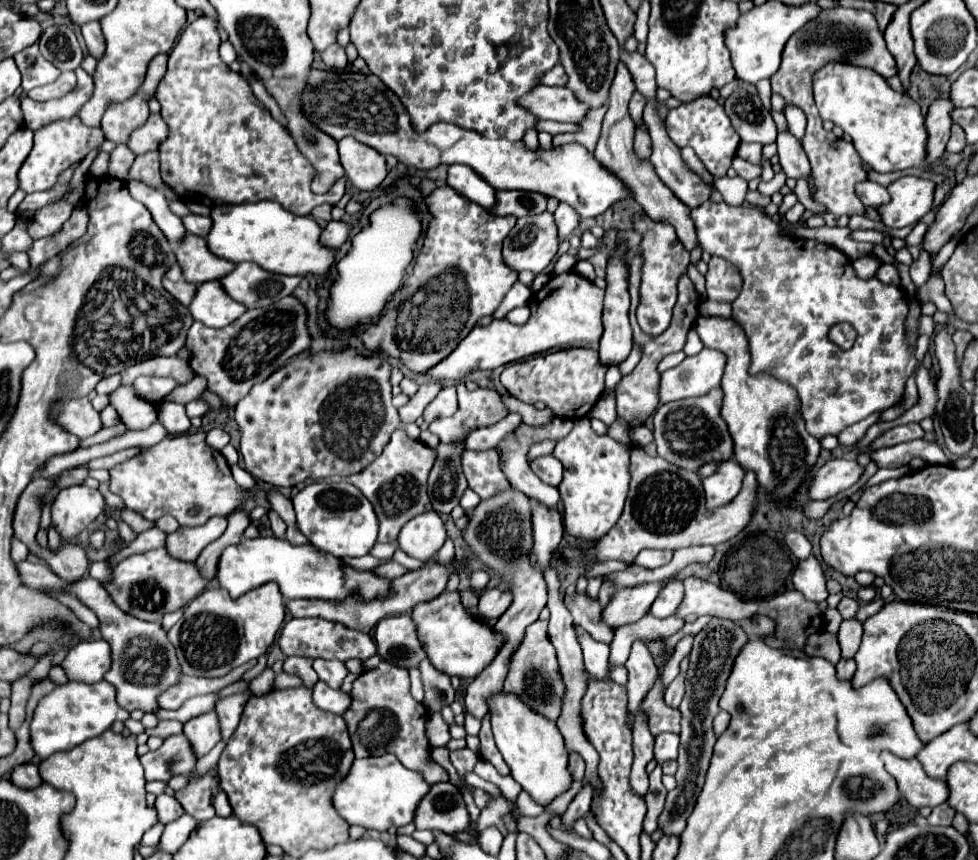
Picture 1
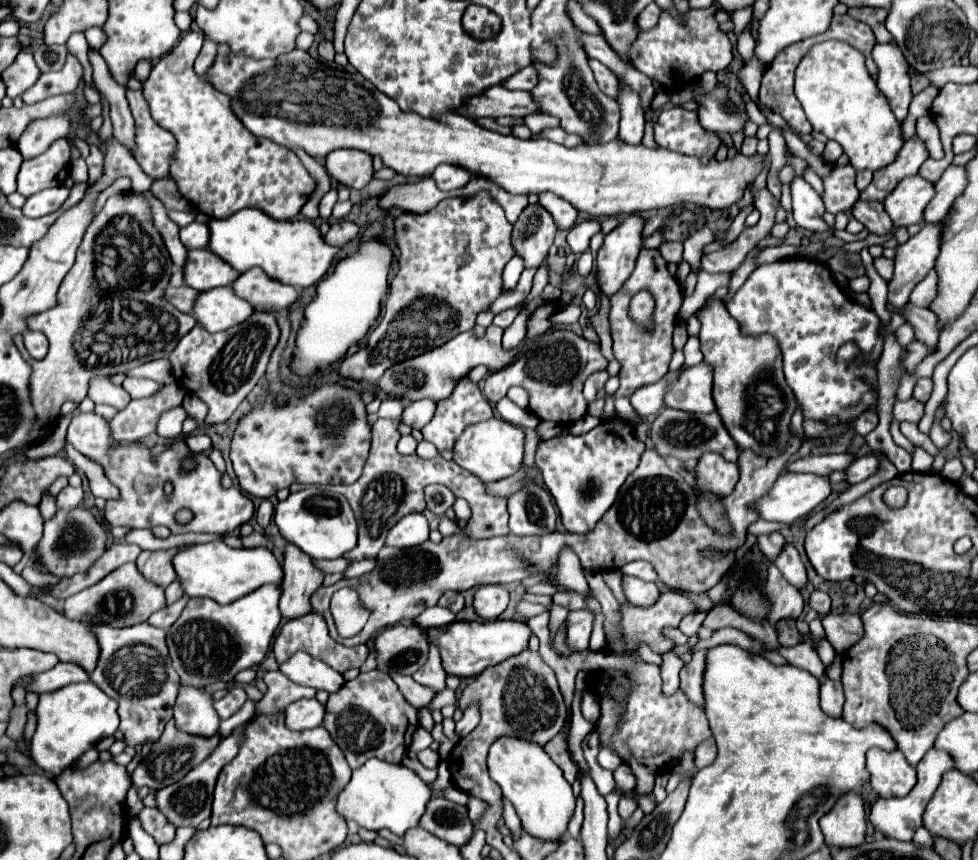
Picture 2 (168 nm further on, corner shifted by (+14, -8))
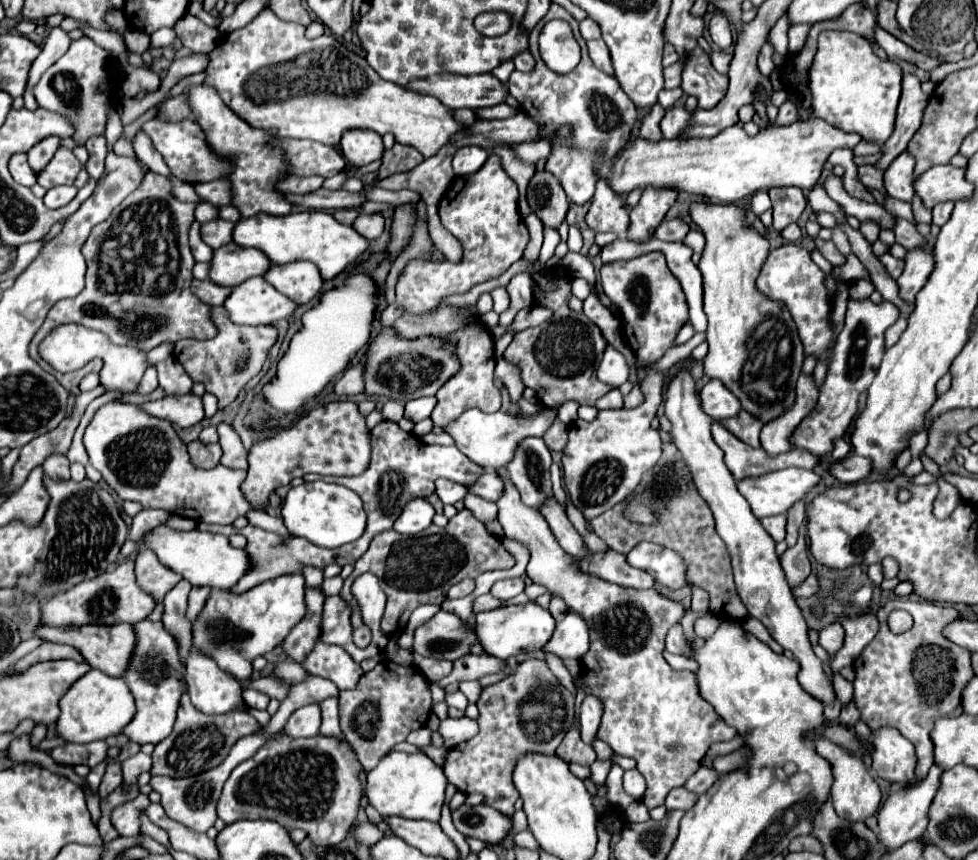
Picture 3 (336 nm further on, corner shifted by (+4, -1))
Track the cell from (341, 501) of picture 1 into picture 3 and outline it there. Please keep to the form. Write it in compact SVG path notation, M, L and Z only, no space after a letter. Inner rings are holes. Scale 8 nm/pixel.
M313 481L303 483L299 487L291 487L283 501L281 513L291 535L303 537L313 545L327 549L353 543L365 533L365 511L361 505L361 497L355 491L335 483Z

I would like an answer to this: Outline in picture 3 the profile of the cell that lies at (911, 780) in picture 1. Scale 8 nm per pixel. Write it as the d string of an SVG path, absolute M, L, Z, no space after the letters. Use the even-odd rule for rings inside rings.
M879 729L873 743L873 769L881 779L899 785L911 785L917 781L917 757L911 741L907 741L897 729Z

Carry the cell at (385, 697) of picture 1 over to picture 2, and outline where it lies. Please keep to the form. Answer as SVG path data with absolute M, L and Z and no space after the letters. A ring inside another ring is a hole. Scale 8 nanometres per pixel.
M371 670L359 674L351 682L345 682L339 692L329 696L323 726L331 734L333 742L343 750L349 766L355 770L369 758L401 762L419 720L417 710L403 698L393 678L385 676L385 672Z

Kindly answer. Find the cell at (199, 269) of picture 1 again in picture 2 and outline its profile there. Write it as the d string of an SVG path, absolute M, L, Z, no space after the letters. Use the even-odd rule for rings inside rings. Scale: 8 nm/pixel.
M191 250L189 260L185 266L185 284L199 290L207 292L209 288L219 288L219 286L229 286L233 280L237 280L241 272L231 268L225 260L221 260L217 254L209 250Z

